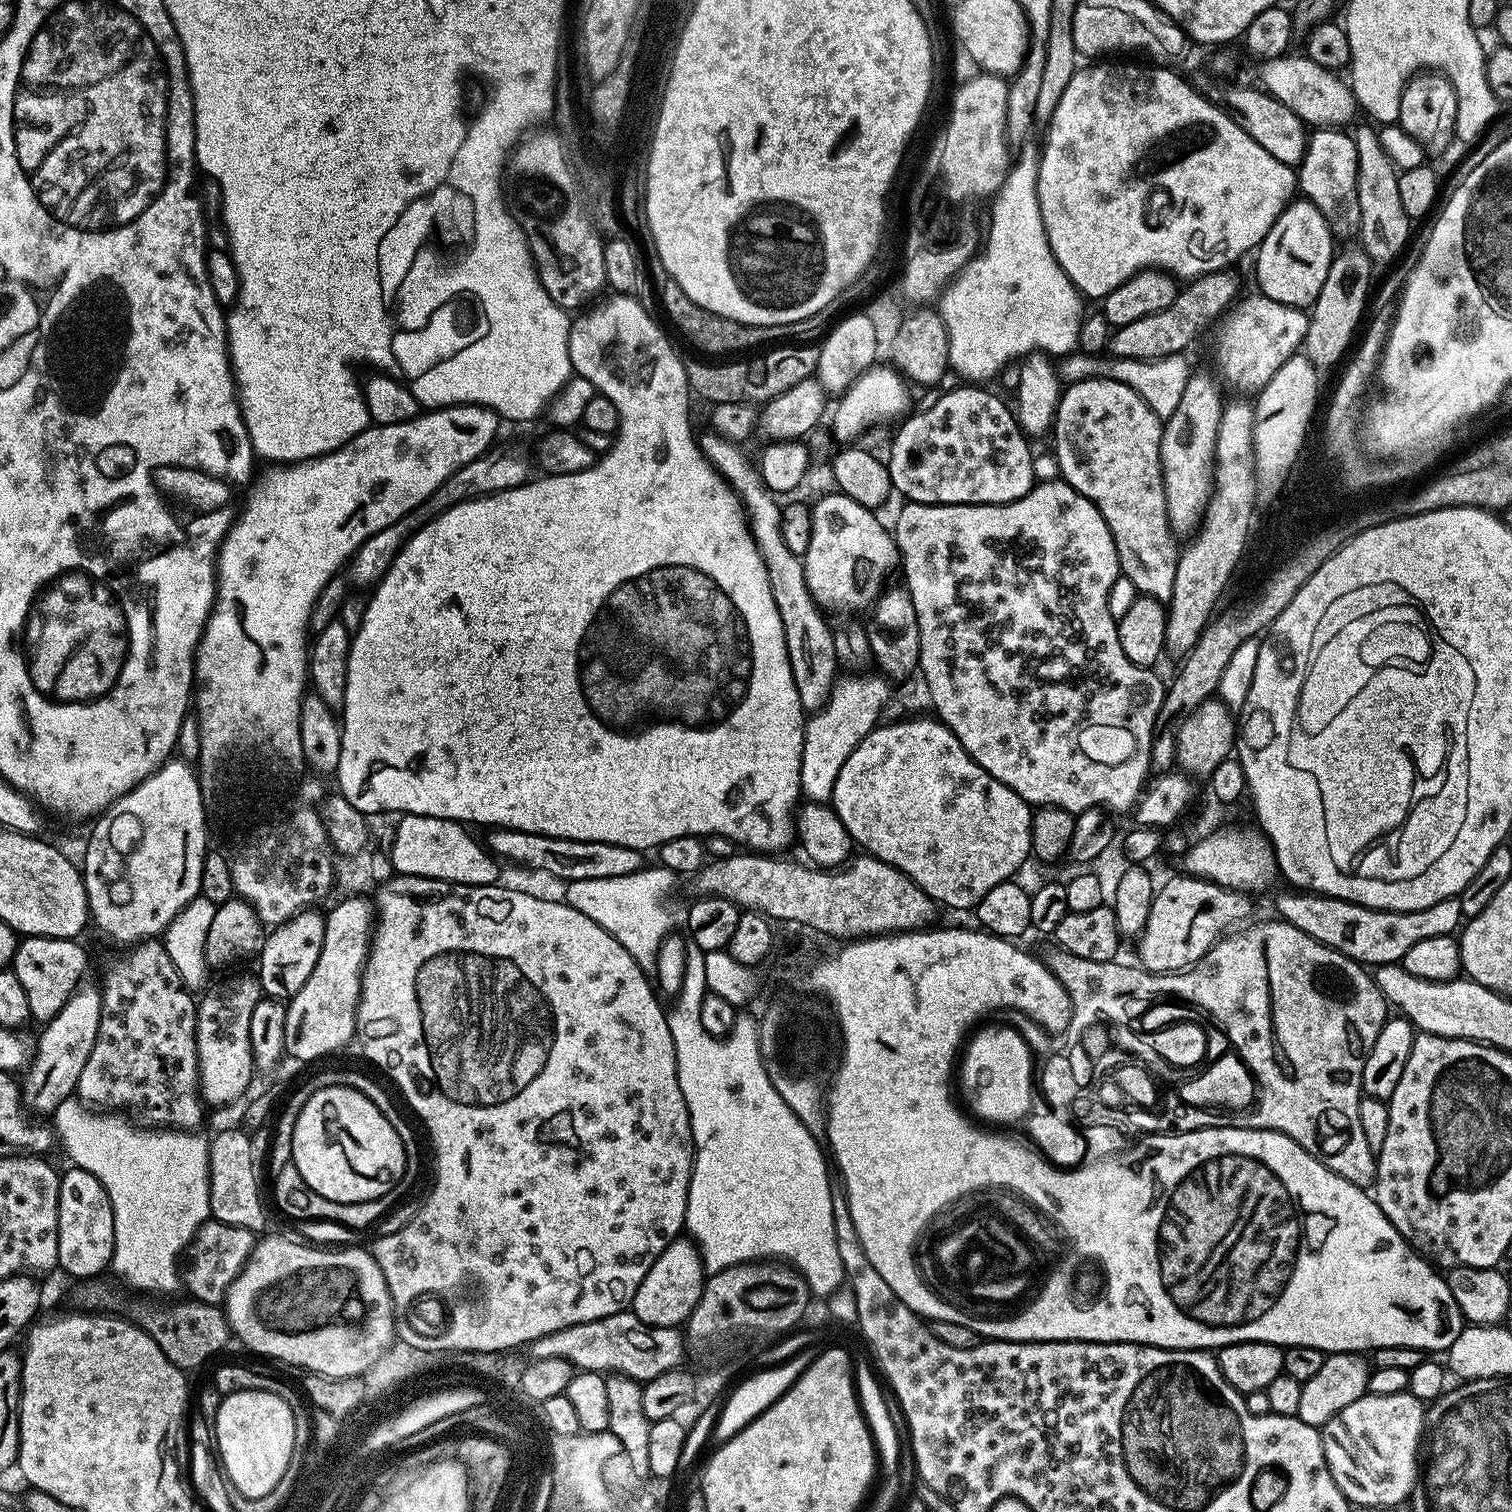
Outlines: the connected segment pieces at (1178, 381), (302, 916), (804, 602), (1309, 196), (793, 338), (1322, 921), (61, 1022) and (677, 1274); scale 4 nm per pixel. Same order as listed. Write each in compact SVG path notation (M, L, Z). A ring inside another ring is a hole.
M1072 352L1069 353L1068 356L1063 357L1056 366L1056 371L1058 376L1060 377L1061 383L1064 383L1065 385L1069 384L1076 384L1078 381L1086 381L1088 379L1110 379L1118 382L1122 382L1123 385L1130 386L1131 389L1133 389L1138 395L1146 402L1148 406L1152 410L1154 410L1157 417L1159 417L1161 420L1168 419L1173 416L1174 410L1178 408L1178 403L1182 399L1182 395L1184 393L1184 390L1186 390L1186 383L1189 382L1189 374L1192 371L1192 365L1189 364L1187 360L1187 355L1185 353L1180 353L1178 355L1168 355L1165 359L1158 359L1158 360L1138 360L1138 359L1109 359L1109 363L1106 364L1104 358L1102 356L1096 355L1096 354L1089 354L1089 353L1081 353L1081 352Z
M305 910L284 924L277 924L264 937L264 945L258 955L260 961L260 991L265 997L275 998L281 1002L291 1000L302 986L306 986L306 978L318 963L318 954L322 954L322 938L324 937L323 915L319 911Z
M709 430L704 437L701 435L698 443L704 457L724 477L725 483L736 493L743 505L748 528L766 566L766 578L770 578L770 594L774 594L778 618L782 618L782 630L786 634L786 650L790 658L790 670L794 674L794 686L798 686L798 698L805 710L822 708L830 698L832 685L838 679L832 628L824 621L824 616L820 613L823 612L821 605L816 603L806 586L803 559L790 554L786 541L782 539L781 505L776 504L777 497L773 489L764 485L759 470L748 461L748 456L740 449L743 447L739 443L728 440L715 430Z
M1317 127L1307 137L1304 158L1298 165L1298 188L1303 199L1310 200L1326 218L1333 237L1350 238L1359 233L1358 150L1347 131Z
M649 255L646 260L646 267L648 274L653 285L660 284L660 300L664 303L664 312L672 319L672 324L697 348L697 353L707 354L712 358L728 358L733 354L744 354L747 348L756 348L752 350L760 350L763 344L776 344L772 346L808 346L813 342L823 341L824 337L828 335L830 329L837 323L838 315L836 316L836 310L838 310L836 304L828 304L822 310L818 310L818 314L810 314L810 318L802 318L798 322L790 322L789 324L783 324L782 326L750 326L749 324L743 324L742 322L734 322L730 318L722 318L722 314L714 314L710 310L706 310L702 306L698 306L698 302L694 302L690 298L686 298L686 290L682 290L682 286L678 286L678 282L674 282L674 278L668 276L666 266L662 266L659 255Z
M1307 890L1287 891L1276 896L1278 916L1283 923L1302 930L1302 934L1310 934L1310 938L1365 966L1401 963L1410 946L1425 938L1453 935L1465 919L1456 898L1434 902L1434 906L1426 906L1426 910L1387 912Z
M81 982L76 985L62 1010L58 1010L56 1017L43 1025L44 1033L41 1034L36 1048L34 1046L34 1059L27 1065L23 1073L24 1080L22 1079L23 1099L37 1113L55 1113L56 1107L75 1093L78 1074L82 1074L82 1066L86 1066L90 1050L94 1050L94 1038L98 1038L98 1022L102 1018L103 1001L99 983Z
M677 1238L650 1266L642 1286L632 1299L630 1310L639 1320L655 1328L674 1328L683 1325L688 1315L698 1306L698 1298L704 1289L706 1273L700 1260L700 1251L688 1238Z

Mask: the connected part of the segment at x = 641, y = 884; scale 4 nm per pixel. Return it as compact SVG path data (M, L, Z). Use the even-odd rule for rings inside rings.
M645 866L634 874L622 874L622 878L582 878L569 880L568 888L562 895L563 903L574 910L582 910L586 918L598 922L602 930L609 932L622 946L638 966L645 970L656 967L658 950L662 942L673 931L672 895L676 892L677 873L663 866Z

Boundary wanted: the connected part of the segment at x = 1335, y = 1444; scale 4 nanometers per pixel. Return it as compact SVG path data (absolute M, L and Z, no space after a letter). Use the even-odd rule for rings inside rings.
M1407 1390L1398 1394L1386 1394L1385 1396L1365 1394L1362 1398L1358 1398L1358 1402L1350 1402L1350 1406L1346 1406L1346 1410L1342 1410L1334 1418L1330 1418L1330 1422L1326 1422L1322 1426L1322 1446L1326 1454L1326 1464L1338 1486L1338 1490L1342 1490L1342 1494L1353 1505L1361 1504L1364 1508L1392 1508L1395 1504L1402 1503L1415 1488L1418 1488L1416 1455L1420 1452L1420 1435L1424 1432L1424 1408L1426 1408L1425 1401L1414 1398L1411 1392Z

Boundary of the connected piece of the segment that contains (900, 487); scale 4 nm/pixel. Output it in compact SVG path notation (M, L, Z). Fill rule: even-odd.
M960 387L964 388L942 393L925 412L913 411L899 425L892 449L886 455L893 489L914 504L1005 504L1022 498L1034 487L1029 437L1021 432L1013 409L987 392L987 387Z

